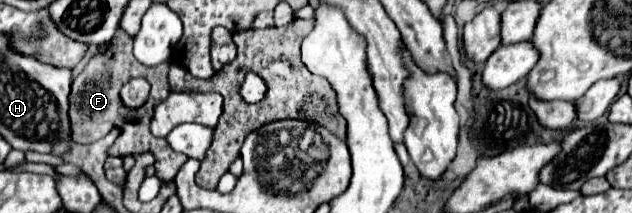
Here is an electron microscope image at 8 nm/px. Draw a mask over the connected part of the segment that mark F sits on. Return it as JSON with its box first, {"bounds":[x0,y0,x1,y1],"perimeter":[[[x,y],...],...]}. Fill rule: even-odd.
{"bounds":[69,30,188,182],"perimeter":[[[117,30],[115,38],[105,44],[101,52],[97,52],[87,66],[81,70],[81,74],[73,80],[71,86],[71,108],[69,108],[69,118],[71,118],[71,138],[79,144],[91,144],[111,132],[111,128],[119,128],[119,136],[115,144],[109,148],[109,156],[127,156],[127,154],[141,154],[141,152],[150,152],[155,159],[155,176],[161,182],[171,182],[179,168],[188,160],[188,157],[171,150],[165,138],[155,138],[149,132],[149,122],[153,118],[153,110],[159,102],[163,102],[169,96],[169,82],[167,82],[167,72],[169,72],[171,62],[165,62],[163,66],[143,66],[137,62],[133,56],[133,38],[129,34],[123,34],[123,30]],[[117,74],[125,74],[125,82],[131,78],[145,78],[151,84],[151,94],[147,102],[141,108],[127,108],[121,102],[121,82]]]}

